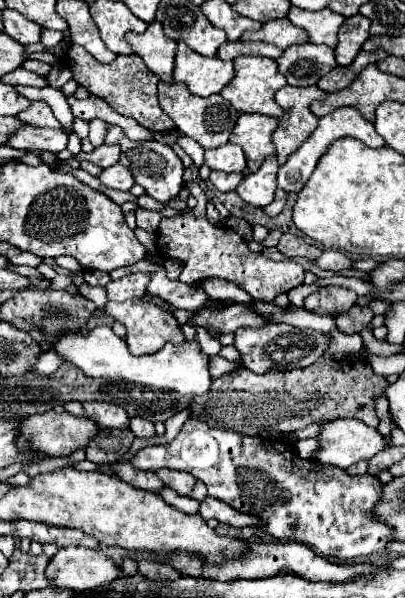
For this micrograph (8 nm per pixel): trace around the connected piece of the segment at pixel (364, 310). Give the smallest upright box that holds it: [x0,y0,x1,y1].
[336,305,374,333]

